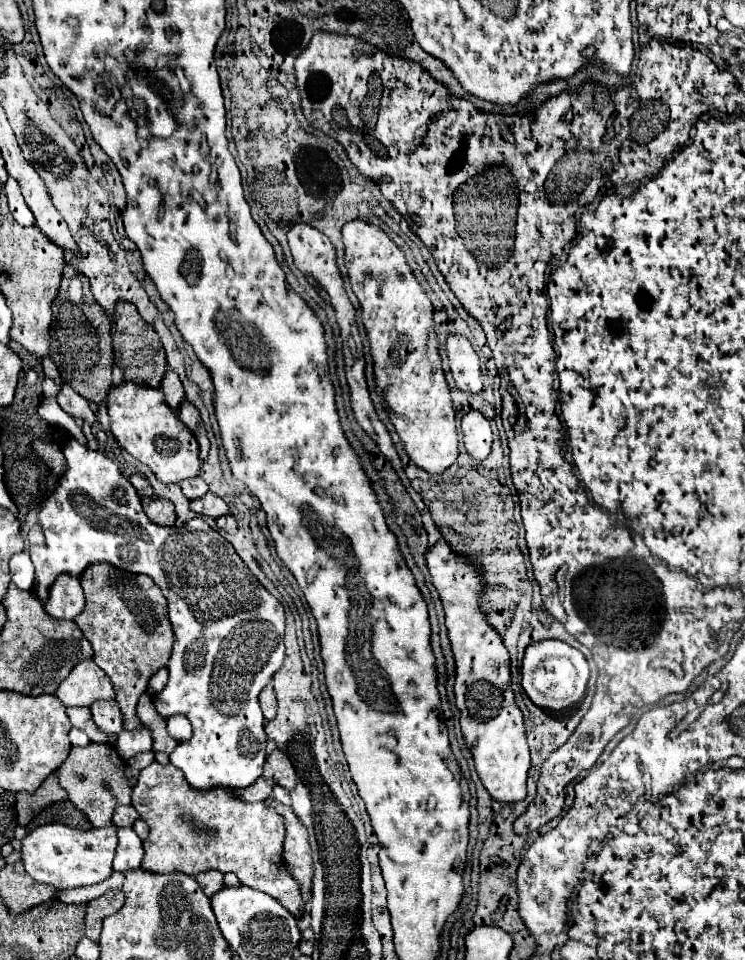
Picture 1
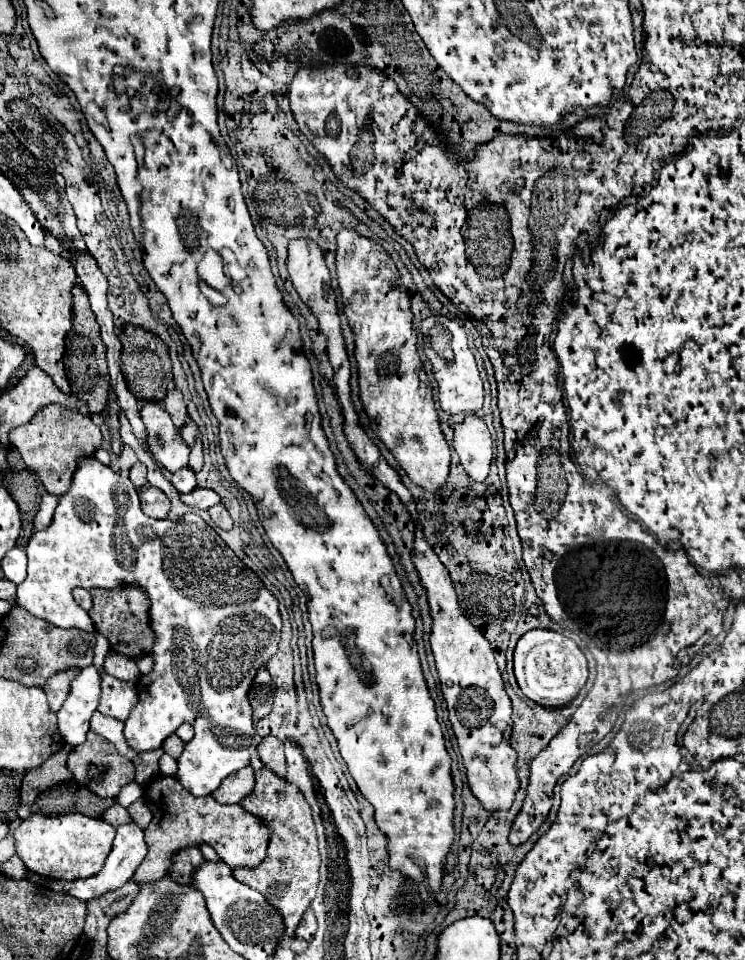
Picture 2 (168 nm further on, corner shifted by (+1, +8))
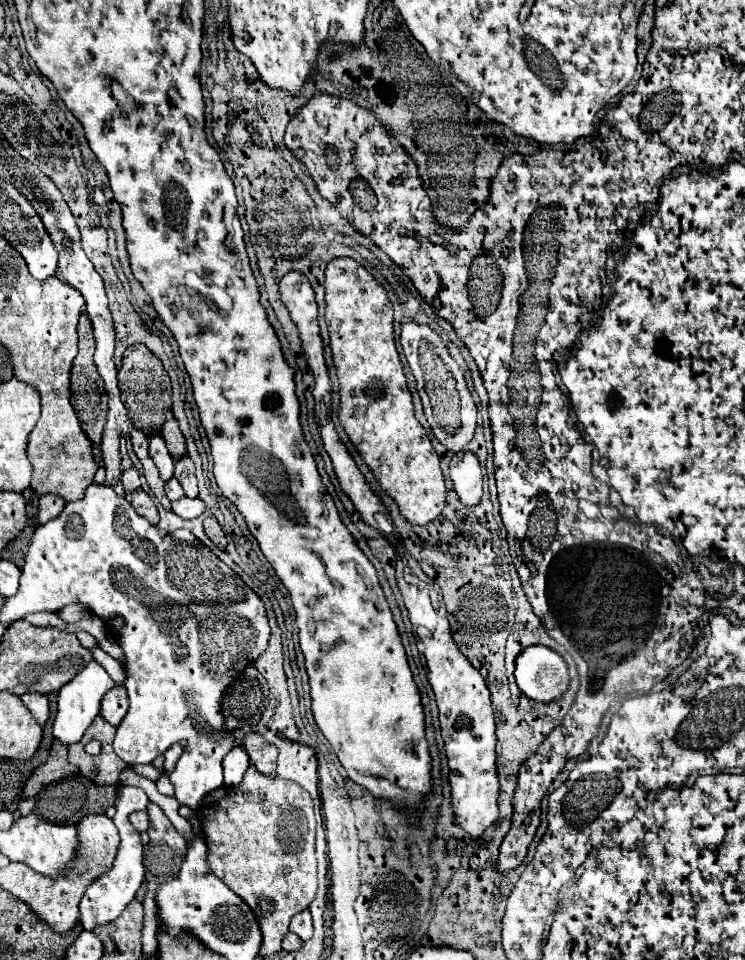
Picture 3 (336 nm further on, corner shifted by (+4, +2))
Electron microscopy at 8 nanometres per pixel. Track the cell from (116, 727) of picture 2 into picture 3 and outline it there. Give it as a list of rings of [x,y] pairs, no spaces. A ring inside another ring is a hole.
[[[137,764],[132,767],[137,774],[150,778],[152,781],[156,781],[162,774],[165,774],[165,770],[158,770],[152,764]]]

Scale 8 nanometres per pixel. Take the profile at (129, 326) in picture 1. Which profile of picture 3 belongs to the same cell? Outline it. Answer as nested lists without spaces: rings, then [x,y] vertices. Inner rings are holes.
[[[132,344],[122,356],[118,370],[118,386],[122,392],[122,402],[128,408],[128,418],[136,428],[142,428],[146,434],[160,432],[162,424],[172,416],[172,386],[170,376],[164,370],[160,358],[142,344]]]

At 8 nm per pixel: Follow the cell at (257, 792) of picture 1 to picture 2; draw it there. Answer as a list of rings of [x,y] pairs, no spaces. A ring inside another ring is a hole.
[[[251,766],[241,768],[237,770],[237,774],[229,774],[221,782],[221,786],[213,792],[213,798],[221,804],[237,804],[245,796],[249,796],[249,792],[253,790],[253,782],[255,782],[253,768]]]

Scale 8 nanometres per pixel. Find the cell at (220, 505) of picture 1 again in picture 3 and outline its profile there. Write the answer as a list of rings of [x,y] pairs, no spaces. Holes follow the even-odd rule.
[[[184,496],[182,500],[172,502],[172,512],[178,514],[180,518],[186,518],[186,520],[198,518],[204,510],[206,510],[206,504],[200,498],[188,498],[188,496]]]

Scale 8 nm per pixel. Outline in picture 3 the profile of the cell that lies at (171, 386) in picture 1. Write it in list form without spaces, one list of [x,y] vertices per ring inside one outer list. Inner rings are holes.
[[[174,416],[168,418],[168,420],[164,422],[160,434],[162,434],[162,438],[166,440],[166,446],[168,446],[170,454],[174,454],[174,458],[178,460],[178,458],[186,452],[186,440],[184,440],[184,434],[182,434],[182,430],[180,430],[180,426],[178,426],[178,420],[176,420]]]

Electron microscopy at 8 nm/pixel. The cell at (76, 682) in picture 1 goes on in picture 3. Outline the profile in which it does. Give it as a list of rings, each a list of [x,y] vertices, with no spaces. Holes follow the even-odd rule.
[[[28,692],[22,696],[24,706],[34,714],[38,724],[46,724],[46,720],[50,718],[50,700],[48,694],[40,694],[40,692]]]

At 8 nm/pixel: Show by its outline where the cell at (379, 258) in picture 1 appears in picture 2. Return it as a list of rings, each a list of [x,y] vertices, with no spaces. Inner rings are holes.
[[[341,230],[337,234],[335,252],[343,314],[355,336],[359,400],[363,410],[371,418],[371,428],[411,482],[425,492],[437,494],[449,476],[451,448],[439,428],[433,394],[419,394],[419,386],[427,380],[427,374],[417,354],[409,294],[399,284],[399,270],[375,240],[367,240],[355,230]]]

